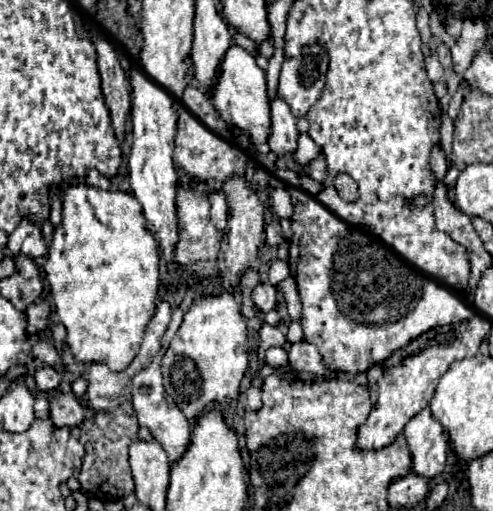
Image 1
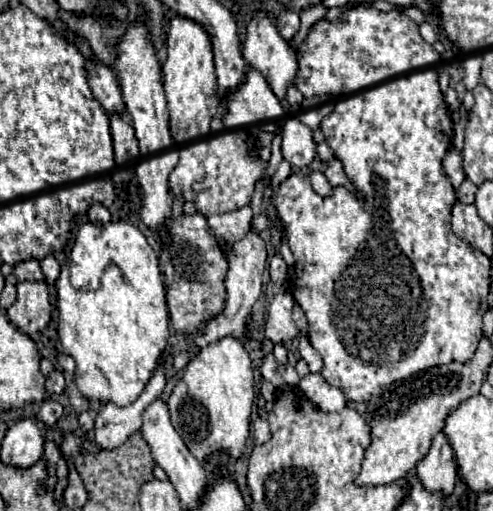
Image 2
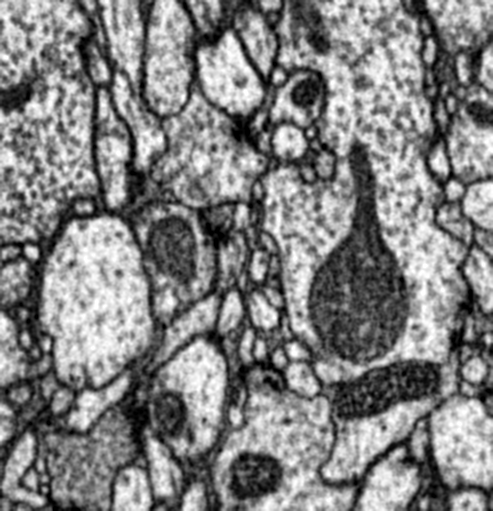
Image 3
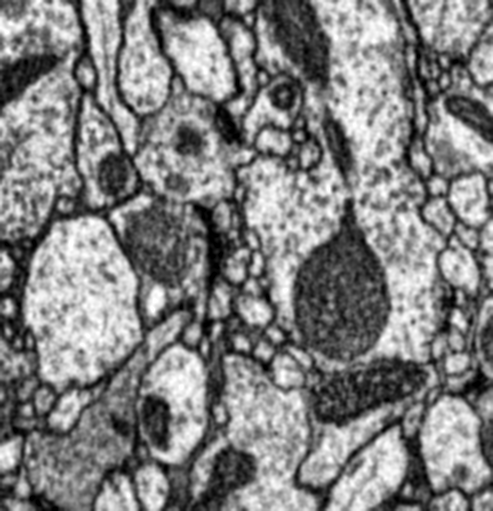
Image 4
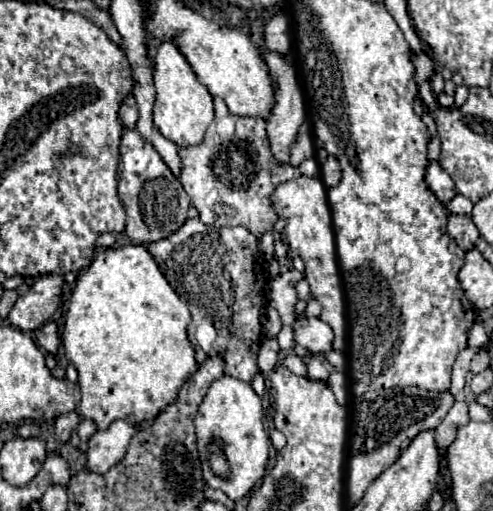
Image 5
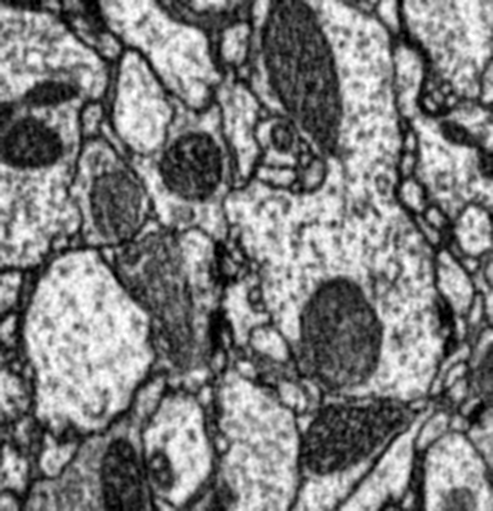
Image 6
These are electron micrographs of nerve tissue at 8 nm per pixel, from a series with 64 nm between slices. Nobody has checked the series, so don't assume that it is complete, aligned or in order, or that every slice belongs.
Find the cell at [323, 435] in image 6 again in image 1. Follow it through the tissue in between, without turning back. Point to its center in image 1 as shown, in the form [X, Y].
[400, 386]

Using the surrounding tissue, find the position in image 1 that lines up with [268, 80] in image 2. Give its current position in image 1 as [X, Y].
[245, 44]

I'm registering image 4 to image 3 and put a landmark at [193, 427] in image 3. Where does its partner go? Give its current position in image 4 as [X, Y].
[176, 423]

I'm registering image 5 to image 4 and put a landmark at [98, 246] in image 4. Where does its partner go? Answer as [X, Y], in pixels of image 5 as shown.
[142, 275]

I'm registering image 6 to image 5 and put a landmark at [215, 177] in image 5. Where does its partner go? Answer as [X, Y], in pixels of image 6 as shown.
[171, 179]

